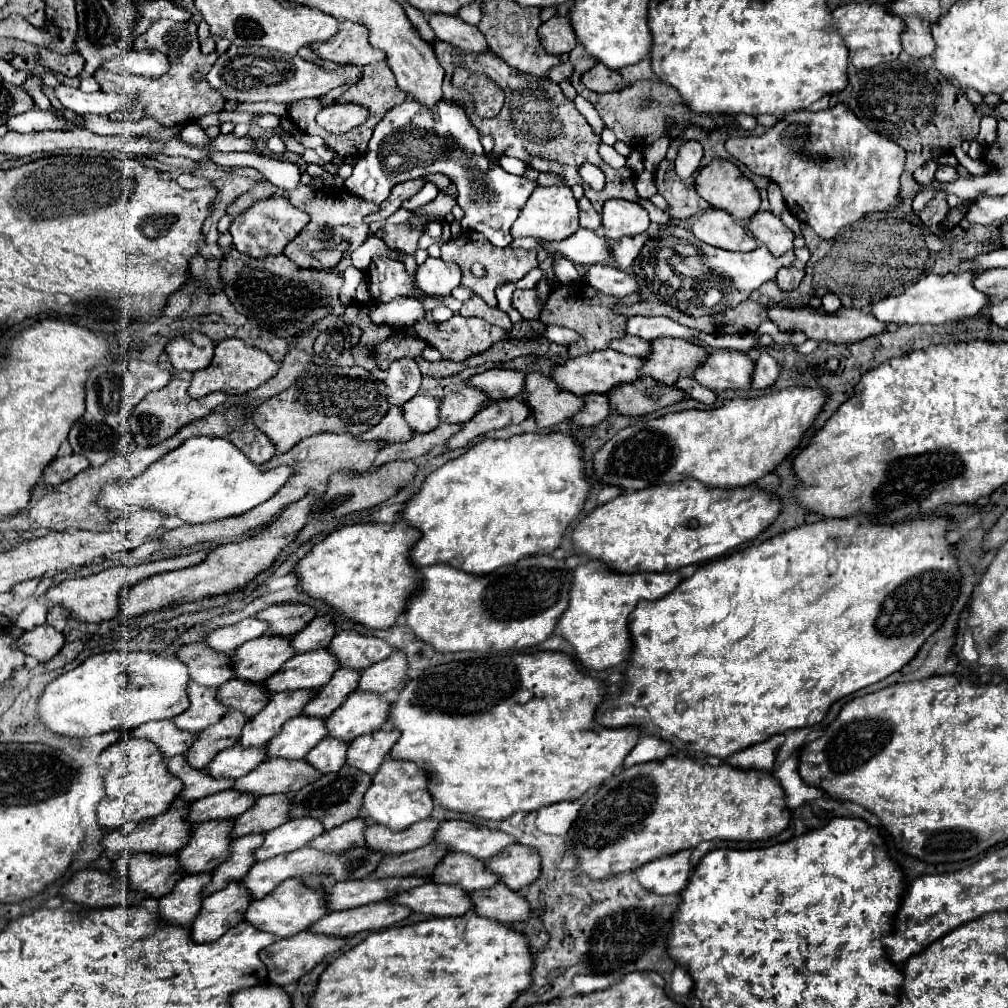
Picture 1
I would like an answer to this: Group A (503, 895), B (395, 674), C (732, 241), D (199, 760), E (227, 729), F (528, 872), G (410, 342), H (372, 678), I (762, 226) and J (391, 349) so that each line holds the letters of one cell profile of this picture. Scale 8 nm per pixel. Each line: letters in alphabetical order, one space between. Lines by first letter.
A
B H
C
D E
F
G J
I

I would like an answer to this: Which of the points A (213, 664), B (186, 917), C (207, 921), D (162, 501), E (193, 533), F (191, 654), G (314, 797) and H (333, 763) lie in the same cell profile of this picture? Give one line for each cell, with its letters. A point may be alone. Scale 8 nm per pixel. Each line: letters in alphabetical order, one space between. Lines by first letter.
A F
B
C
D
E
G
H

